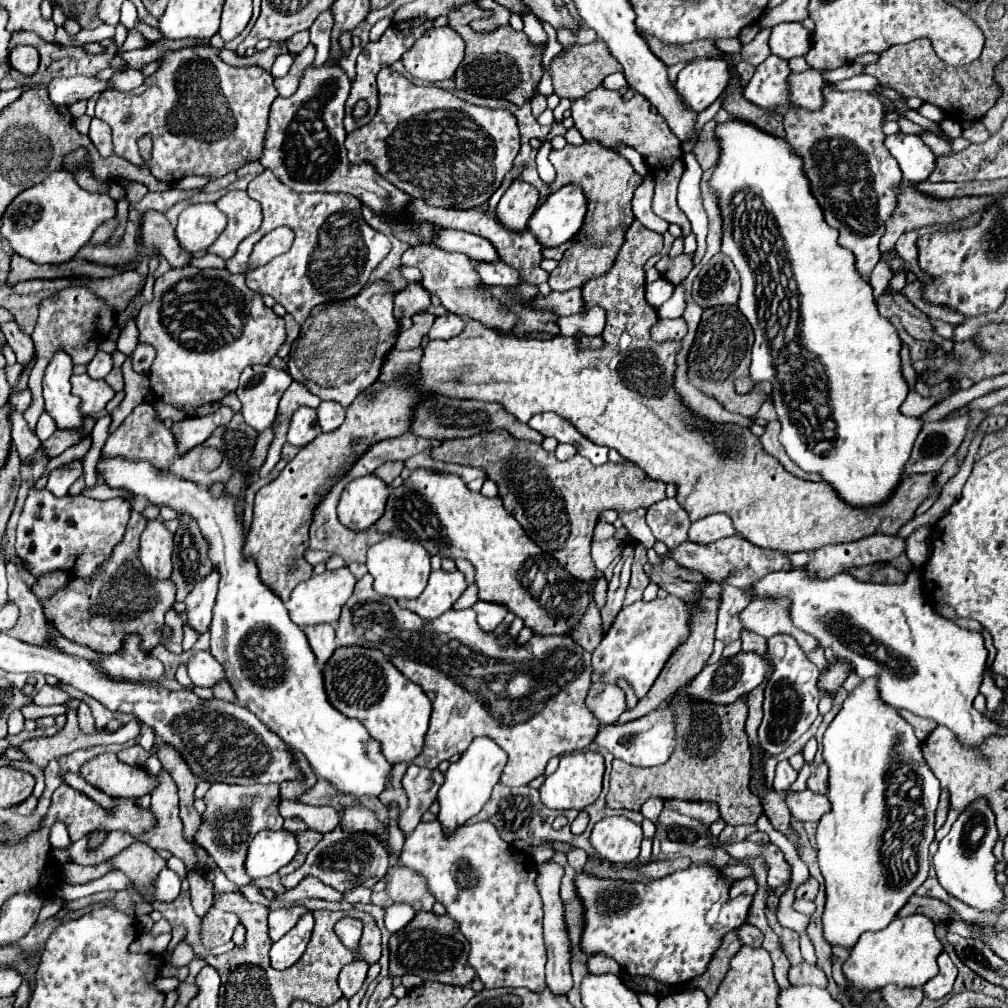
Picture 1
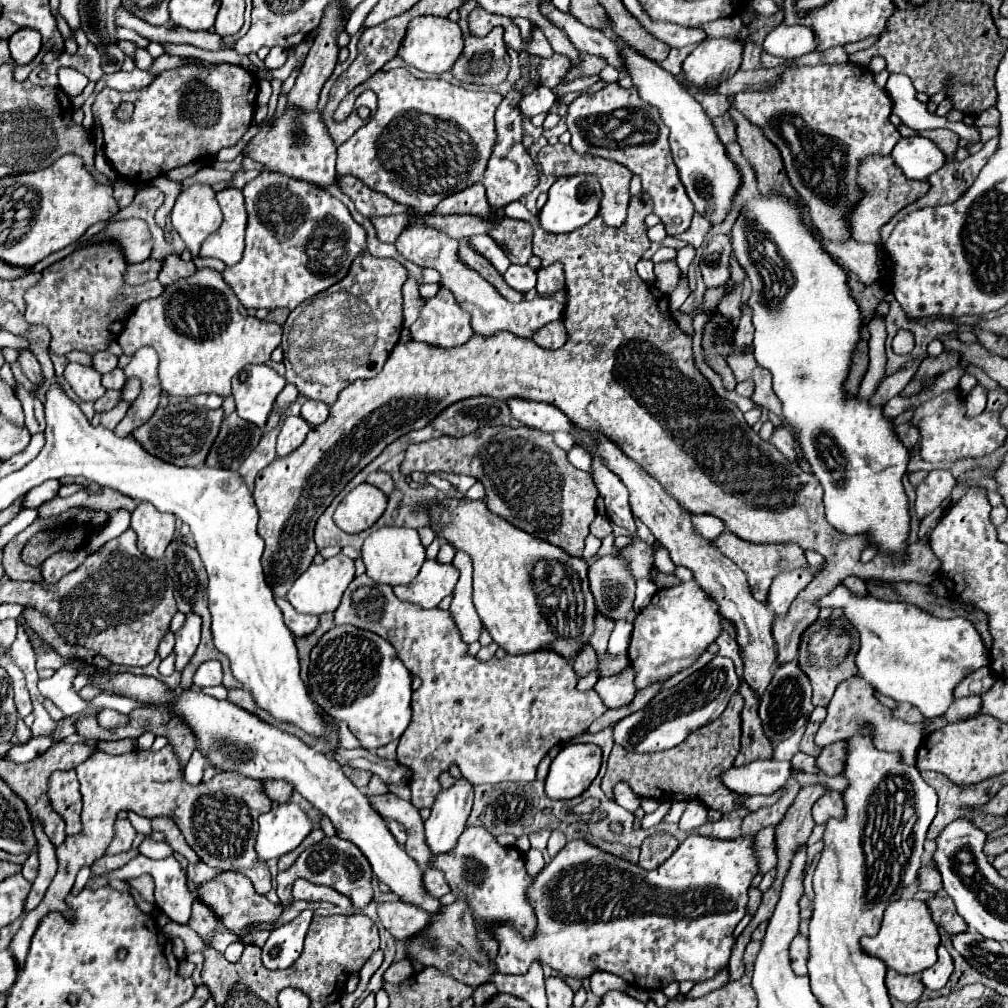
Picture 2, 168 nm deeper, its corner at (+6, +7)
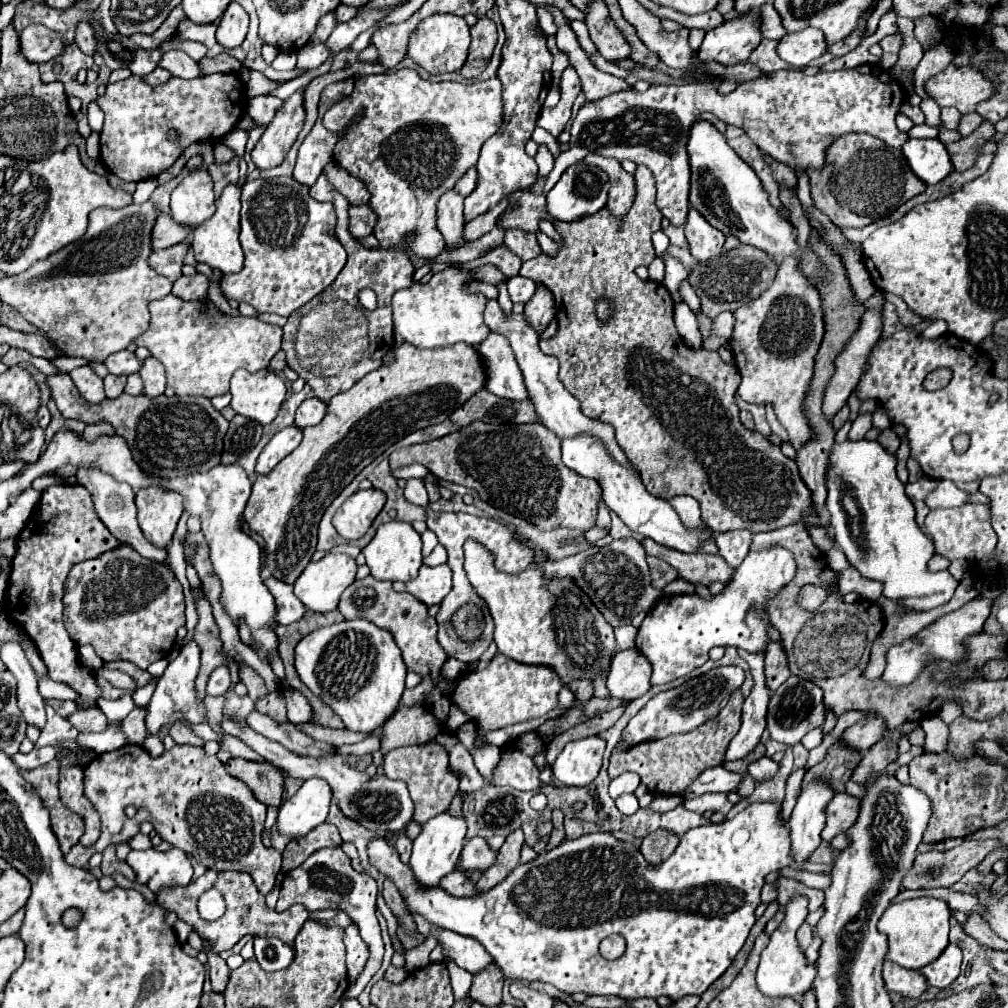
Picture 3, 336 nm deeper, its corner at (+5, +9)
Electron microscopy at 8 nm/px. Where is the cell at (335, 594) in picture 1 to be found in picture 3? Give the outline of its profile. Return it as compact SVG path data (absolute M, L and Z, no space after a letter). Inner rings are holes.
M326 554L318 562L310 562L304 572L298 576L298 582L294 584L294 594L302 600L302 604L314 612L330 612L338 606L338 600L342 592L354 582L356 578L356 562L354 558L346 554Z

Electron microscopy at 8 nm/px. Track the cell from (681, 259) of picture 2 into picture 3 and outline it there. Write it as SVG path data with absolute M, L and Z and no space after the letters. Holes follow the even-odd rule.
M682 282L682 286L680 286L680 294L682 294L684 302L690 306L690 310L692 310L694 314L700 314L700 298L696 296L696 292L690 288L688 282Z

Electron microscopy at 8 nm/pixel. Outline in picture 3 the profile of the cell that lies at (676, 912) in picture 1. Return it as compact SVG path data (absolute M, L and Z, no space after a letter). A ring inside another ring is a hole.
M754 802L722 824L692 828L680 836L674 854L658 866L648 864L634 844L618 840L608 832L564 840L560 846L536 856L532 862L518 864L516 870L492 890L472 898L454 898L442 888L420 888L412 870L400 862L398 852L384 838L370 842L368 856L406 896L412 910L422 914L436 928L440 926L476 938L496 960L506 978L548 982L568 994L584 992L586 996L618 996L626 1002L668 996L676 1002L688 994L700 996L726 972L756 922L754 912L760 904L760 890L766 874L792 866L790 830L780 812L780 804ZM610 934L626 938L624 956L612 962L598 952L598 944Z

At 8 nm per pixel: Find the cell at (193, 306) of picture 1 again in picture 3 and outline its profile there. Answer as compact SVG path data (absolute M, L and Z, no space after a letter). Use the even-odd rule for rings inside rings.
M168 294L160 300L150 302L150 328L136 338L138 346L144 346L152 352L154 358L158 358L168 374L168 386L176 390L178 396L206 396L214 398L218 394L228 392L230 378L236 370L244 368L248 372L258 372L268 368L270 358L280 350L280 340L282 340L282 328L264 324L258 318L246 318L246 316L224 316L212 302L200 304L200 302L184 302L174 294Z

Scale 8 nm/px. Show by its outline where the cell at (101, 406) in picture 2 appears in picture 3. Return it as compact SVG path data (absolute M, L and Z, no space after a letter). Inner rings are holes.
M68 374L48 376L48 386L50 386L52 398L58 404L58 410L62 412L64 418L82 420L86 424L96 424L96 422L112 424L112 428L116 430L116 436L126 438L128 448L132 450L132 456L136 458L136 464L148 476L180 478L180 476L188 476L188 474L196 474L196 472L206 472L220 462L220 456L222 456L222 450L224 450L224 436L226 436L226 430L228 430L228 420L204 396L172 396L172 398L168 398L168 396L162 394L162 396L156 396L156 398L148 398L146 394L130 396L130 394L124 392L116 400L106 398L100 404L88 404L88 402L84 402L84 398L80 398L80 394L78 394L78 390L76 390L76 386L70 380Z

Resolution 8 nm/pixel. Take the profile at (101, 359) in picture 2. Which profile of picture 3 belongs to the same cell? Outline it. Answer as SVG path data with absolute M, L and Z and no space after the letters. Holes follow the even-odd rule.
M122 350L122 352L116 352L112 356L106 358L106 368L110 374L116 374L116 376L130 376L134 372L140 372L140 366L142 366L142 360L138 360L132 352L128 350Z

